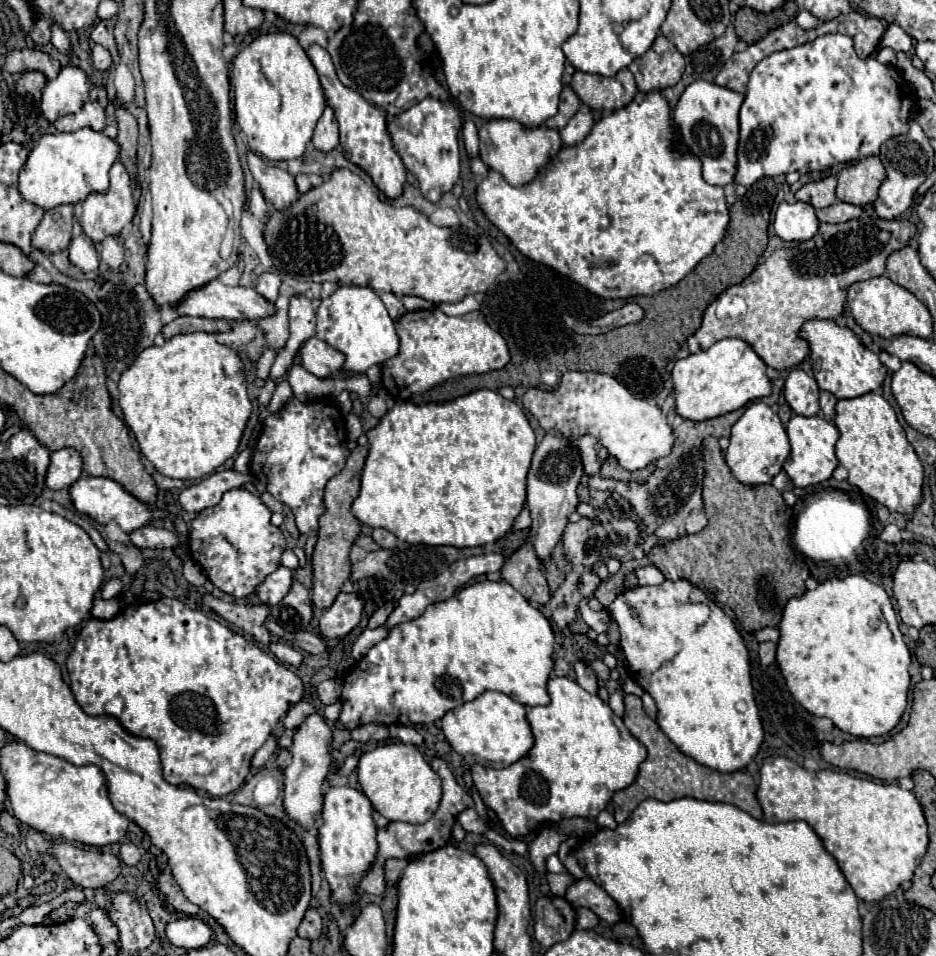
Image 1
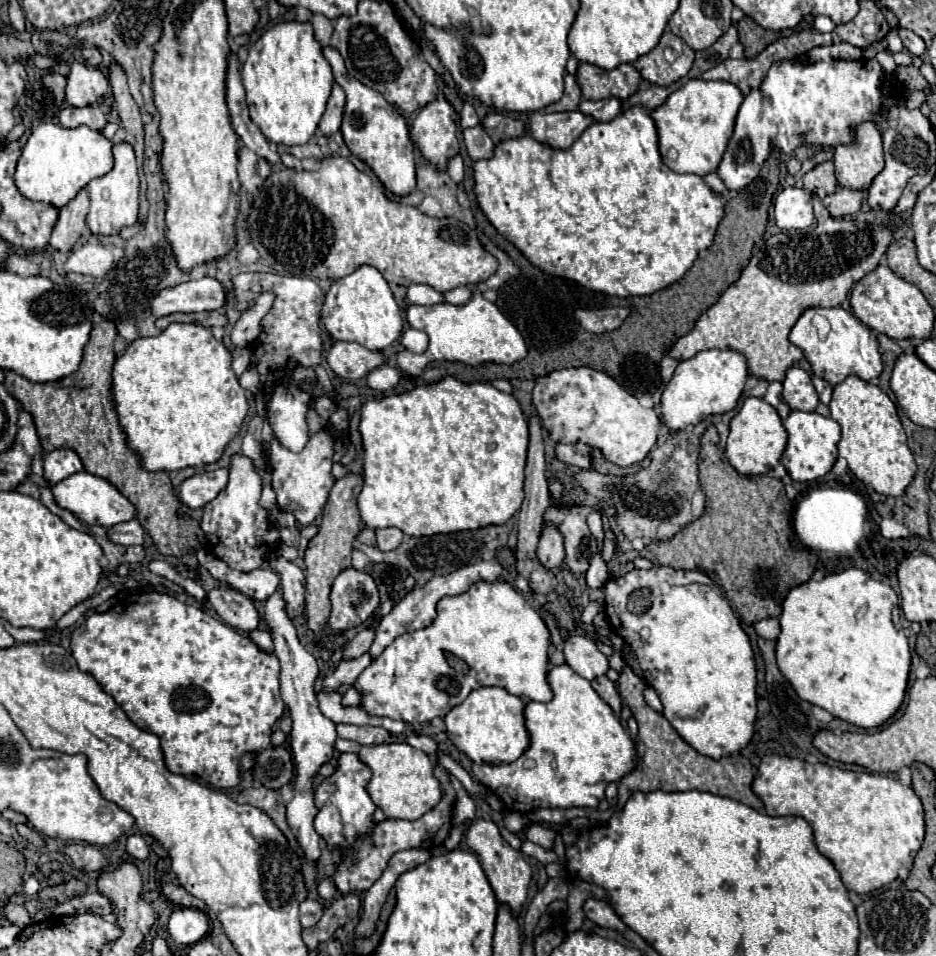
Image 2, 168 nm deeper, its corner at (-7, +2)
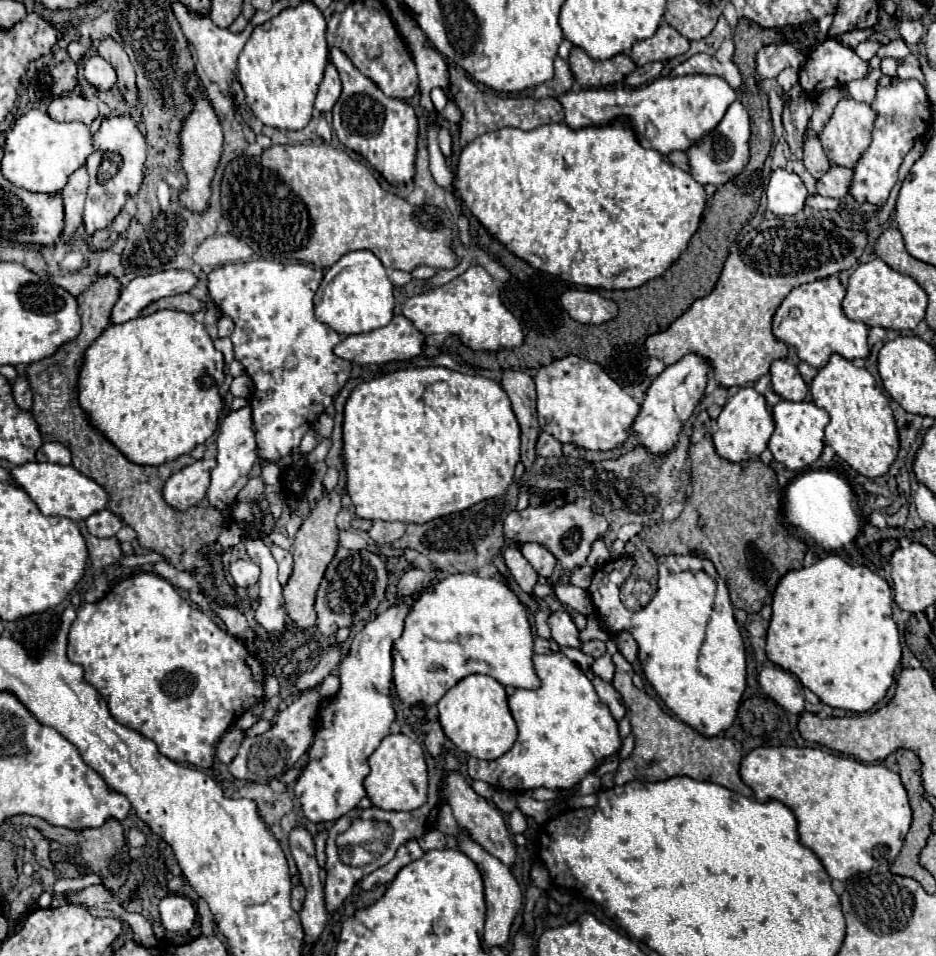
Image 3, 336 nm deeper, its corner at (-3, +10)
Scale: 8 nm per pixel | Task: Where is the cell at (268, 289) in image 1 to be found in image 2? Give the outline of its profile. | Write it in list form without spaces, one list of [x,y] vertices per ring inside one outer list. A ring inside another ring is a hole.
[[[266,290],[258,296],[256,304],[240,316],[240,320],[236,322],[236,326],[232,330],[232,344],[234,346],[244,348],[250,342],[254,342],[254,338],[258,338],[258,334],[262,330],[262,318],[270,312],[272,304],[274,304],[274,292]]]

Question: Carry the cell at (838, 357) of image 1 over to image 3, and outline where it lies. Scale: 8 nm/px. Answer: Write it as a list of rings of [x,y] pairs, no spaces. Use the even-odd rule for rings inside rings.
[[[838,276],[822,278],[816,282],[802,284],[794,288],[778,306],[772,318],[772,332],[778,340],[792,346],[802,362],[808,362],[814,368],[822,368],[830,354],[840,354],[846,360],[866,358],[870,354],[868,346],[868,326],[862,322],[854,322],[844,316],[842,300],[846,288],[842,286]]]

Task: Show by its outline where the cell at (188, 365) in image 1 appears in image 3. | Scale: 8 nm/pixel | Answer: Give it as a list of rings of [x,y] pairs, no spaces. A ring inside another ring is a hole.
[[[158,310],[150,316],[140,316],[140,318],[126,322],[126,324],[108,326],[102,332],[102,336],[88,346],[88,350],[84,354],[82,368],[80,368],[80,376],[78,376],[78,402],[80,402],[80,408],[86,412],[86,416],[90,418],[90,424],[94,428],[98,428],[130,462],[144,464],[144,466],[160,466],[160,464],[170,462],[182,454],[188,454],[194,446],[206,442],[206,438],[210,438],[214,434],[214,430],[218,428],[218,416],[222,410],[222,396],[218,392],[222,382],[224,382],[224,358],[222,358],[222,352],[218,352],[214,348],[212,338],[206,334],[204,326],[200,322],[194,322],[194,318],[186,312]]]

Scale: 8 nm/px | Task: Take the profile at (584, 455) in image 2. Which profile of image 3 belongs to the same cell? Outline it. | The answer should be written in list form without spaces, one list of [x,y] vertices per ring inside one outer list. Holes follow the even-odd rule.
[[[540,432],[538,442],[536,442],[536,454],[538,456],[562,456],[562,444],[554,436]]]

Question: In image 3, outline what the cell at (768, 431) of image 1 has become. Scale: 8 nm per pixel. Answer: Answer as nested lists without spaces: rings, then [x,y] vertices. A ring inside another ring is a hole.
[[[752,386],[740,388],[732,398],[728,398],[728,402],[724,404],[716,422],[718,422],[718,430],[712,434],[714,448],[716,448],[718,456],[722,456],[730,462],[756,460],[766,450],[768,440],[774,432],[774,420],[766,408],[766,400]]]

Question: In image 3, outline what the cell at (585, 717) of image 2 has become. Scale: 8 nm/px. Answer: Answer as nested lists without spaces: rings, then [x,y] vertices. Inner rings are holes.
[[[562,652],[546,656],[534,654],[532,662],[542,682],[540,688],[514,690],[508,696],[510,712],[518,724],[514,746],[496,760],[468,760],[472,780],[482,780],[514,794],[522,794],[530,788],[574,788],[586,774],[596,770],[602,758],[618,752],[622,746],[618,722],[612,718],[608,706],[600,702],[592,682],[578,664]]]

